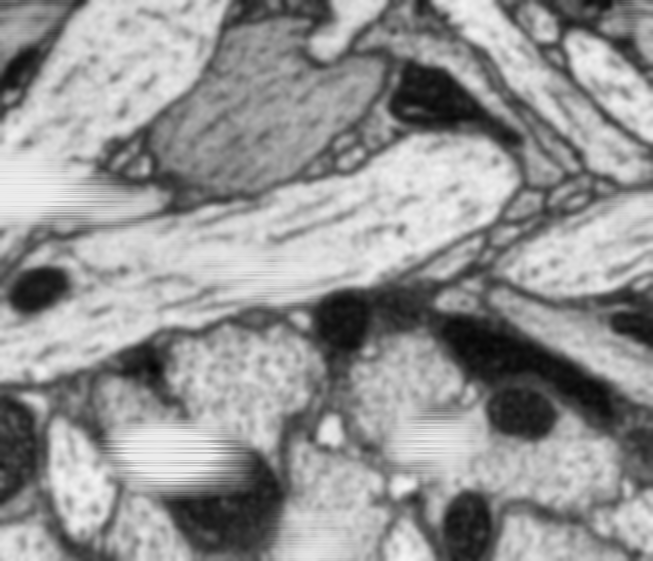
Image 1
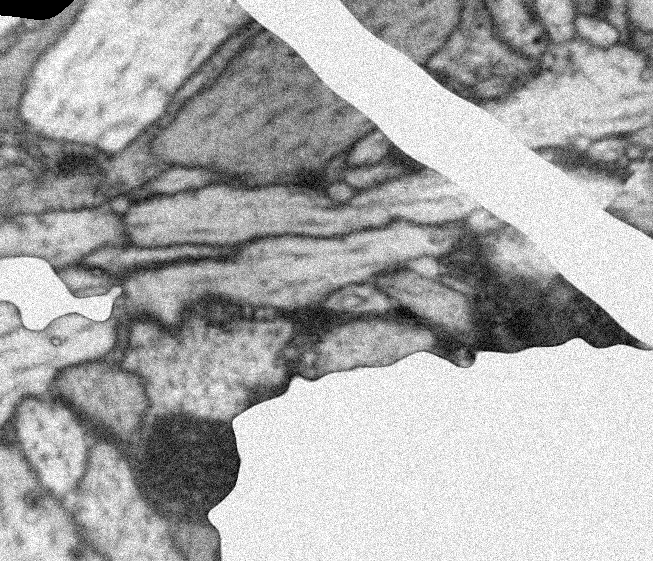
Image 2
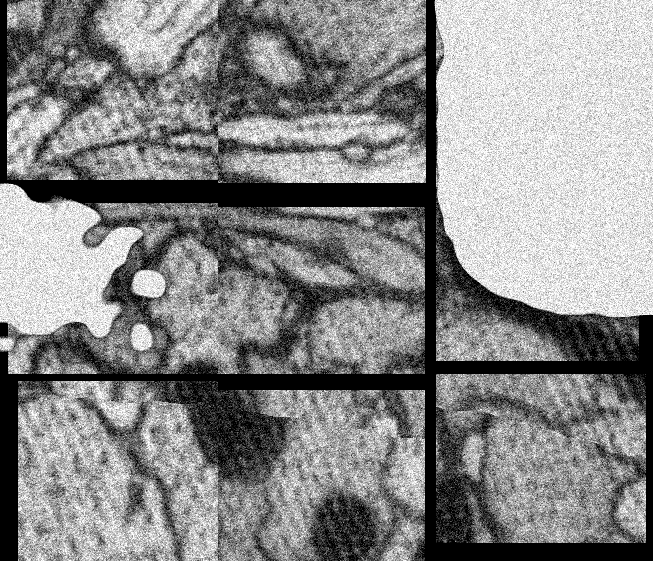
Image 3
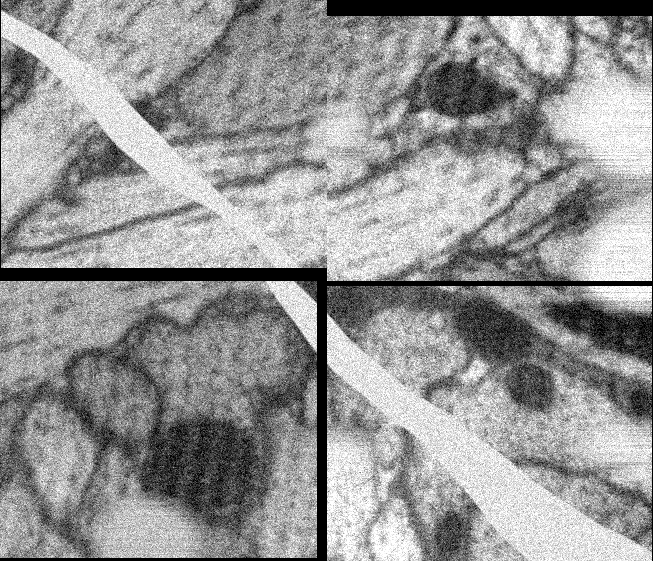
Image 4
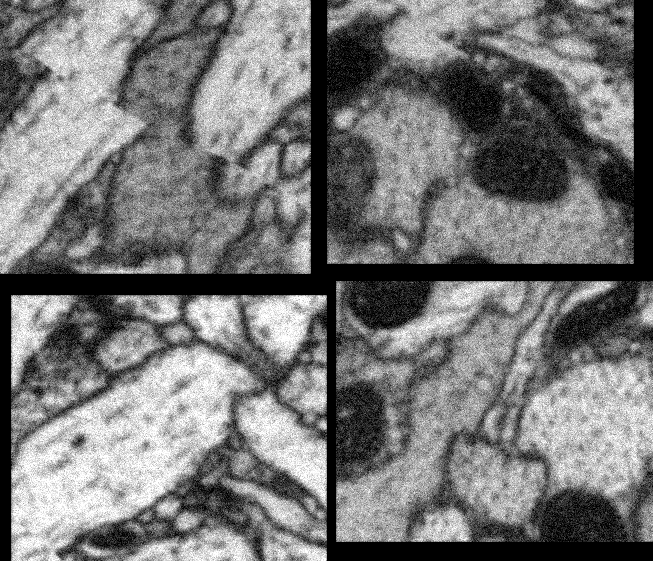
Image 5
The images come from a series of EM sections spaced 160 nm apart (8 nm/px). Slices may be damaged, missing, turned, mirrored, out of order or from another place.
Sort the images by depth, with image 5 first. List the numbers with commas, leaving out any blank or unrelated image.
5, 1, 4, 2, 3

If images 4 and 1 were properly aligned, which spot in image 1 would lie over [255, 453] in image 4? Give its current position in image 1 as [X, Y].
[274, 447]

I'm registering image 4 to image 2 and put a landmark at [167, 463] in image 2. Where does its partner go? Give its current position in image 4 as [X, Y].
[174, 438]

